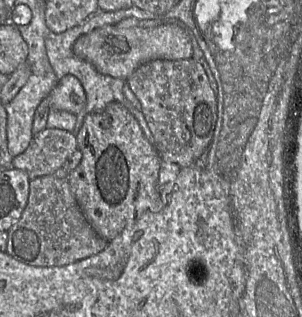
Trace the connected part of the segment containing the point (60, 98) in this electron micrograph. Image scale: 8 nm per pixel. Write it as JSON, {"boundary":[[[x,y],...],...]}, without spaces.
{"boundary":[[[70,74],[58,80],[47,99],[50,110],[68,111],[75,115],[85,109],[87,102],[81,82]]]}

